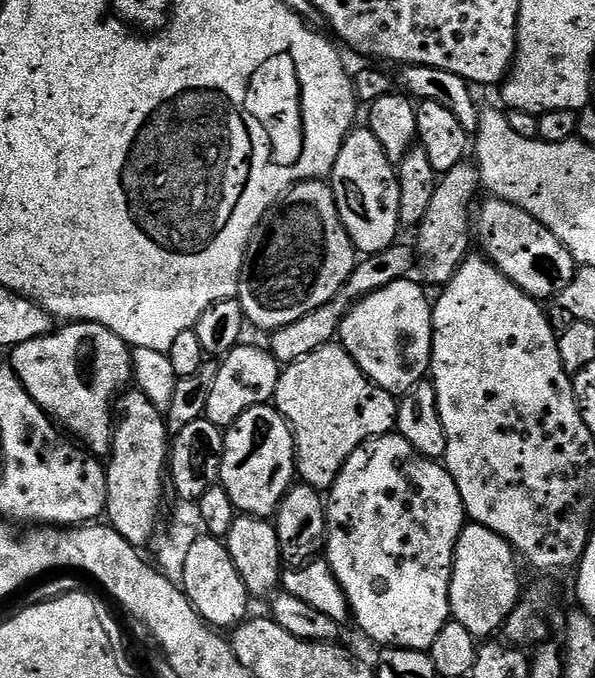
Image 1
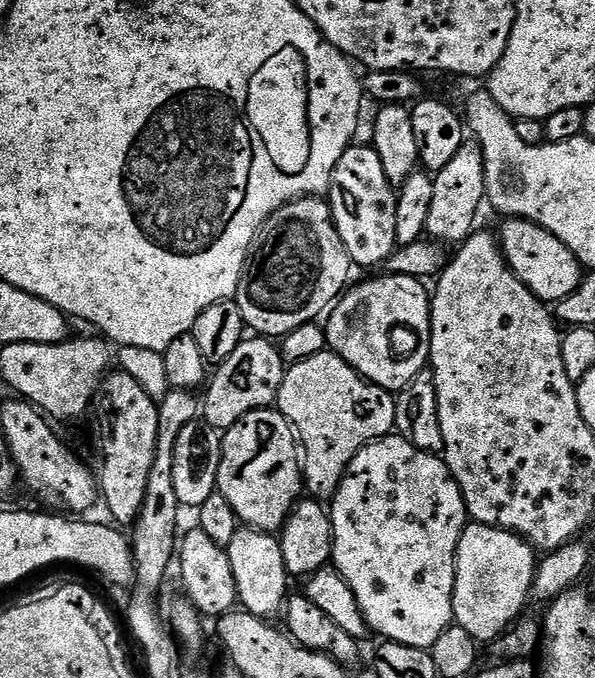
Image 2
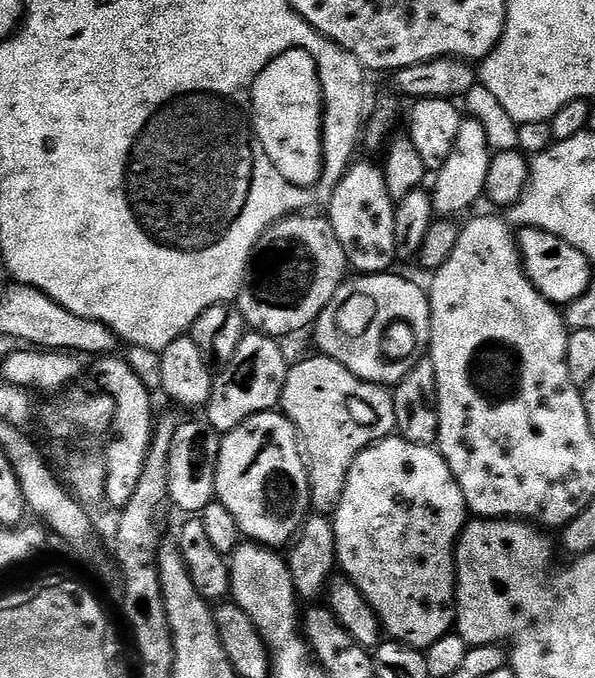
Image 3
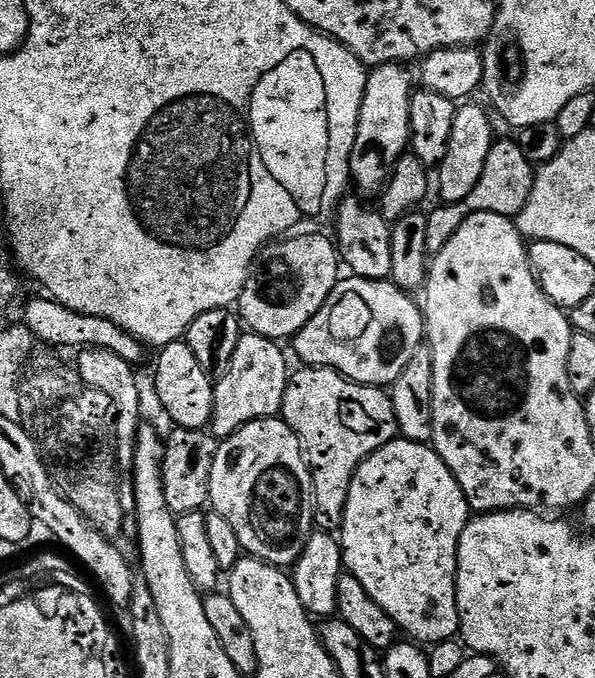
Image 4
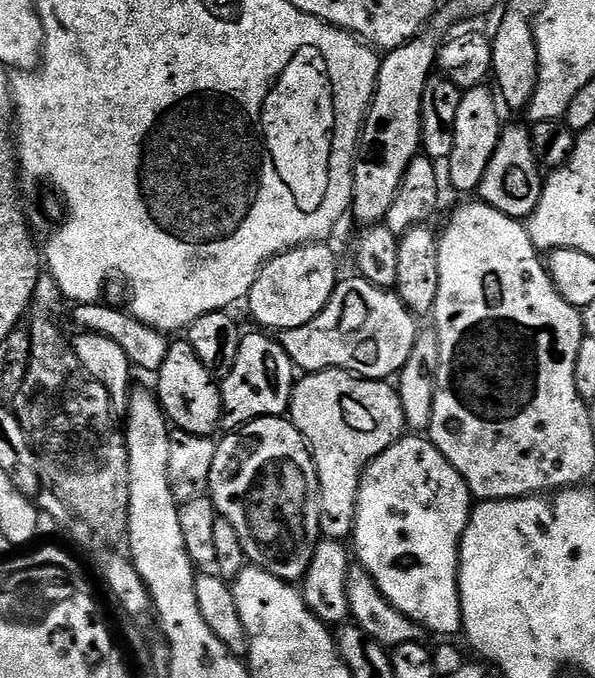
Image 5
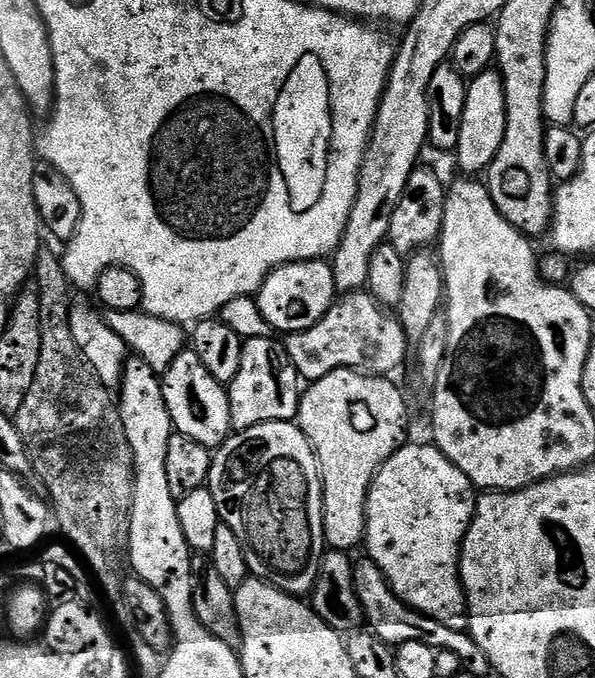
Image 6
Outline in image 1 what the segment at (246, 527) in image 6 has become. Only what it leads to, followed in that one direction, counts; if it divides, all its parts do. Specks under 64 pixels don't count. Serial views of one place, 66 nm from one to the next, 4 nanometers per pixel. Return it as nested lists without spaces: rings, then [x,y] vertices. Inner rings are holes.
[[[259,404],[238,418],[224,432],[224,457],[219,487],[230,494],[237,513],[261,518],[275,517],[282,498],[297,479],[296,444],[287,420],[275,406]]]

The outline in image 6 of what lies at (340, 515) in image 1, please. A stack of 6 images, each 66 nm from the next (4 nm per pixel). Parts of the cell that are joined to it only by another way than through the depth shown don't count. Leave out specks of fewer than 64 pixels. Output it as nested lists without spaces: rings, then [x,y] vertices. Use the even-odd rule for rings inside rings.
[[[412,443],[396,449],[372,479],[366,498],[366,556],[375,562],[378,570],[382,570],[392,593],[403,604],[409,604],[414,610],[434,618],[434,622],[442,622],[442,626],[450,626],[450,630],[468,632],[468,599],[464,583],[460,581],[460,550],[476,512],[478,492],[470,478],[466,478],[458,466],[451,464],[439,448],[431,443]]]

